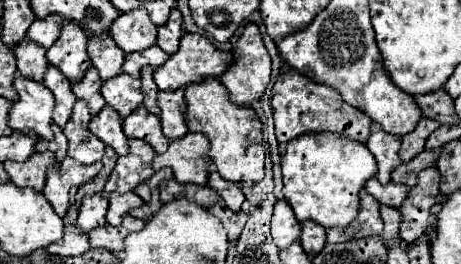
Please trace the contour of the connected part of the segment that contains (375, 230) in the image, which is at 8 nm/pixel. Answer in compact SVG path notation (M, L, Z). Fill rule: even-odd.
M366 189L360 191L360 209L350 223L350 227L334 227L328 229L328 243L342 243L352 239L362 239L362 237L372 237L382 233L382 219L380 219L380 203L366 193Z

